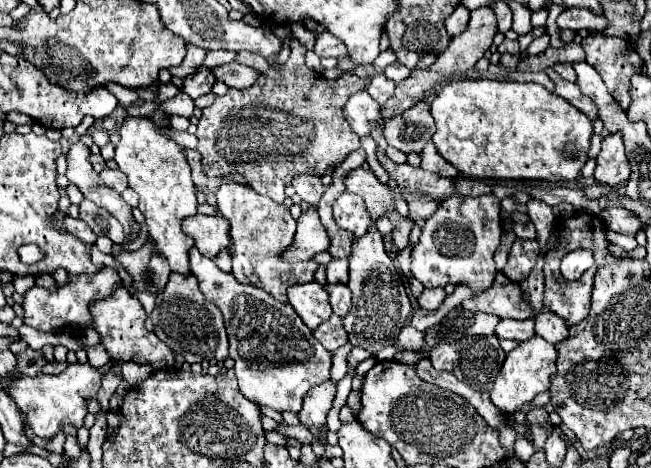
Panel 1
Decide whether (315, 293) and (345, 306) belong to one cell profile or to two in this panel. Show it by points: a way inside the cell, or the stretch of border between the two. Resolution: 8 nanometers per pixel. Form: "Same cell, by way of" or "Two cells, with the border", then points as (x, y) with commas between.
Two cells, with the border (325, 286), (325, 288), (328, 290), (328, 295), (330, 296), (329, 302), (331, 303), (333, 314)

